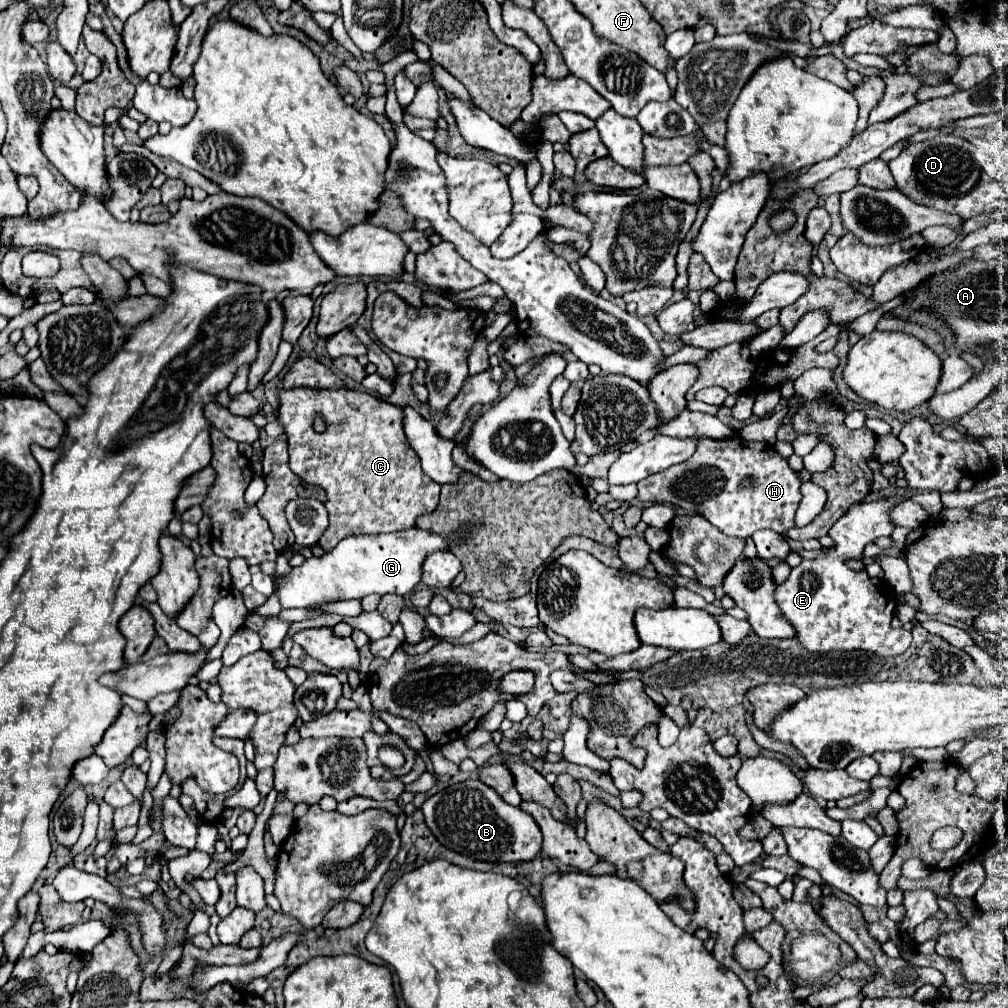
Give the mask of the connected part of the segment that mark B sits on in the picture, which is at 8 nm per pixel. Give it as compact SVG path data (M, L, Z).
M466 780L458 784L458 790L438 792L428 798L420 810L426 826L442 846L474 860L526 862L540 854L542 832L536 820L520 808L506 804L480 780Z

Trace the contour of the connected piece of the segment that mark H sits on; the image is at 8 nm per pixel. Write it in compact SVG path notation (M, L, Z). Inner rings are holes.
M732 436L724 440L700 440L696 452L686 462L674 464L638 482L638 500L672 504L686 512L702 514L726 536L748 538L764 528L778 534L786 534L794 528L794 516L802 494L798 474L774 446ZM746 478L752 480L752 484L742 488L742 480Z

